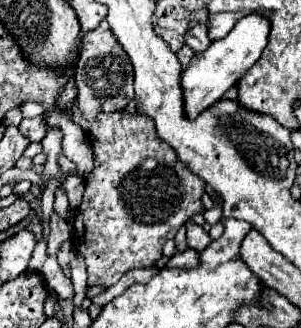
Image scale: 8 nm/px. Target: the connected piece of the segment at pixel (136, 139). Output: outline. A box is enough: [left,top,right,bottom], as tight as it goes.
[73,104,219,288]

